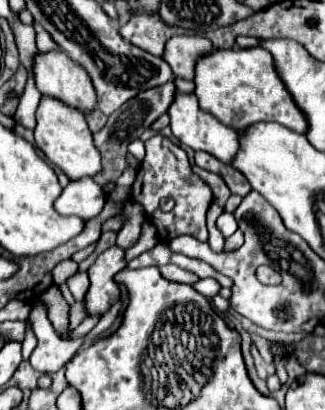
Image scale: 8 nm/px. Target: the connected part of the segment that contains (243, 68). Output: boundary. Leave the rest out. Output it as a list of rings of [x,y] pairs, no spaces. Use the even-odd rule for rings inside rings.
[[[263,47],[251,49],[217,49],[207,55],[201,55],[195,65],[195,95],[203,111],[215,115],[223,125],[243,131],[259,121],[277,121],[297,133],[307,131],[305,115],[295,105],[293,97],[279,79],[271,53]],[[245,113],[245,115],[237,115]]]

